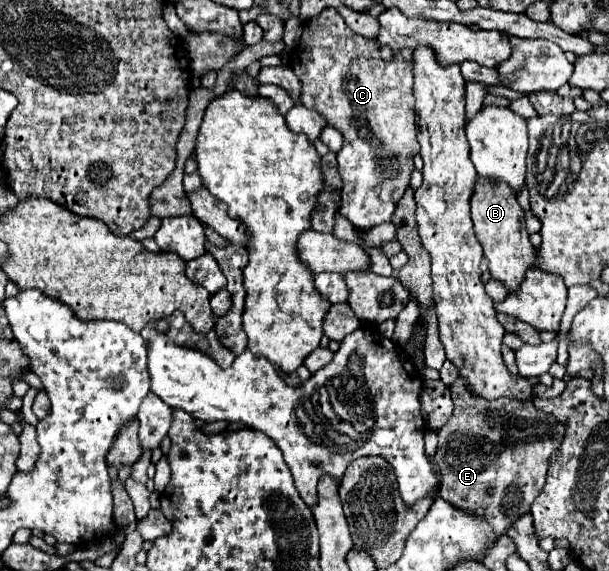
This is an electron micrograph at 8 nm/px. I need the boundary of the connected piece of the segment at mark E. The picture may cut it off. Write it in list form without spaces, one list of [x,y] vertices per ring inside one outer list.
[[[458,377],[452,383],[454,413],[438,431],[436,463],[442,471],[440,497],[460,509],[486,513],[494,525],[496,537],[524,513],[530,511],[532,501],[544,487],[550,457],[564,437],[564,425],[532,403],[532,399],[484,399],[470,391]]]

